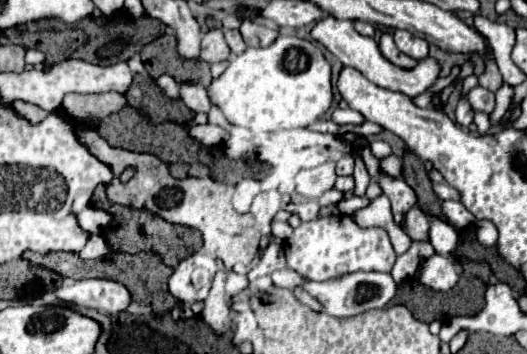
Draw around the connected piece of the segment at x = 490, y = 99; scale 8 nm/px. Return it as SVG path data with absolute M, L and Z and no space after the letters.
M474 87L468 91L466 95L466 101L472 105L472 109L476 111L484 111L484 113L492 113L494 109L494 93L490 93L488 89L484 87Z

